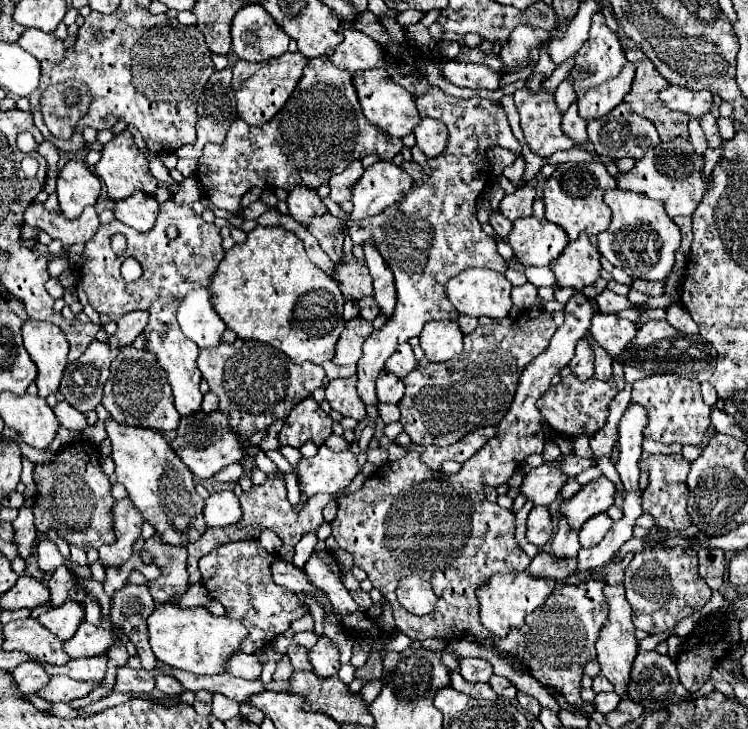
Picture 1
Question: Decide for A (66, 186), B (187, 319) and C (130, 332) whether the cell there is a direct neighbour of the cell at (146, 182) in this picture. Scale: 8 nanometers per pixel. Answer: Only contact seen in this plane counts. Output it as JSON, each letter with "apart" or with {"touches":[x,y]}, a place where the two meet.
{"A":{"touches":[96,175]},"B":"apart","C":"apart"}

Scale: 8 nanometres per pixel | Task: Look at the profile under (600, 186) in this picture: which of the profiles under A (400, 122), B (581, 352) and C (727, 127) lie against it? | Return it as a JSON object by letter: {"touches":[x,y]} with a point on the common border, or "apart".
{"A":"apart","B":"apart","C":"apart"}

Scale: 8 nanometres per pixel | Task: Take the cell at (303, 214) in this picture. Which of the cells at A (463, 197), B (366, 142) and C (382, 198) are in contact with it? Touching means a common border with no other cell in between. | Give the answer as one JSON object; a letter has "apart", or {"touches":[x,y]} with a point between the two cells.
{"A":{"touches":[325,205]},"B":{"touches":[302,186]},"C":"apart"}

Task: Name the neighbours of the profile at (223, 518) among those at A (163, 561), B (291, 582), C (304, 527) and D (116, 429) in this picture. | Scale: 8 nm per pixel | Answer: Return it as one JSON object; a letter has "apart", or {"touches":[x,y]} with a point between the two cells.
{"A":"apart","B":"apart","C":{"touches":[233,523]},"D":{"touches":[203,513]}}

